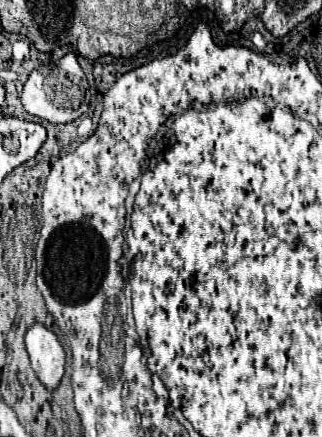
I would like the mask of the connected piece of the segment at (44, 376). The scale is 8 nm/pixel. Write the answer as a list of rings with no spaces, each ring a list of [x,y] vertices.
[[[34,324],[26,334],[26,350],[30,354],[32,370],[36,372],[38,380],[48,388],[56,390],[62,376],[66,354],[58,336],[42,324]]]

